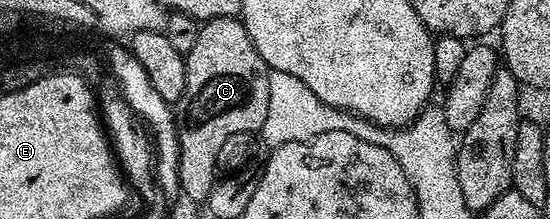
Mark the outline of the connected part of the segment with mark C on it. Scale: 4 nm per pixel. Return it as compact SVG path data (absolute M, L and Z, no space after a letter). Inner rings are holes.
M220 17L204 22L198 31L198 38L189 53L185 54L187 83L181 98L175 102L175 120L179 139L179 183L182 194L193 201L208 202L213 182L218 176L217 161L222 160L221 148L231 135L256 134L267 119L267 99L271 99L269 64L259 55L245 22L237 17Z

